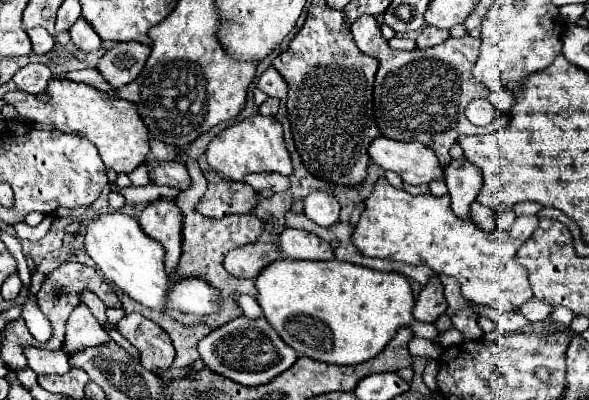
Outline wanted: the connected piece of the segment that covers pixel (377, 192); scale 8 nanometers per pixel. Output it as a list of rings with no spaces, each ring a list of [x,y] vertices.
[[[379,178],[373,194],[365,202],[365,212],[361,214],[351,242],[365,256],[407,264],[427,264],[435,274],[457,278],[461,284],[461,296],[471,306],[453,315],[451,321],[466,340],[477,340],[482,338],[483,331],[477,325],[478,316],[473,306],[515,310],[523,304],[519,310],[531,322],[547,320],[553,312],[553,306],[531,298],[527,270],[515,262],[517,250],[531,238],[531,234],[537,230],[537,224],[537,216],[519,216],[511,230],[495,228],[493,232],[483,232],[477,224],[471,224],[469,220],[463,220],[451,212],[449,194],[441,198],[433,194],[411,196],[405,190],[393,188],[387,178]]]

